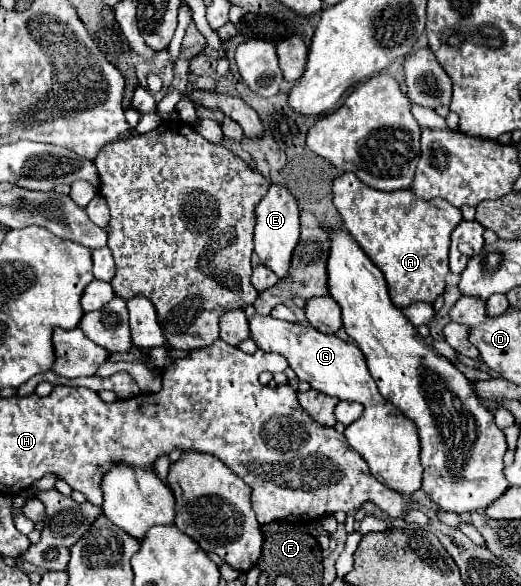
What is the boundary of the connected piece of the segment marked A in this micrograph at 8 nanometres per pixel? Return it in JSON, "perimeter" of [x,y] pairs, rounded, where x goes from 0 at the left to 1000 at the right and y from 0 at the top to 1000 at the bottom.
{"perimeter":[[[658,295],[639,309],[639,346],[647,360],[655,363],[662,391],[681,404],[681,411],[693,418],[704,439],[739,469],[747,503],[758,524],[774,527],[800,514],[831,517],[854,497],[854,469],[862,466],[862,456],[858,456],[862,401],[889,374],[877,353],[862,350],[858,343],[846,343],[843,336],[835,336],[831,343],[800,340],[789,323],[777,323],[777,326],[770,323],[770,326],[750,326],[750,329],[720,326],[708,316],[693,312],[678,295]]]}

